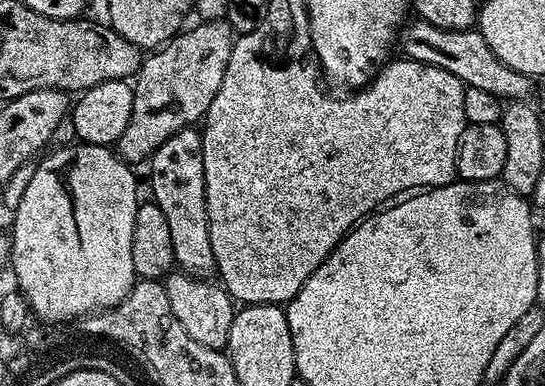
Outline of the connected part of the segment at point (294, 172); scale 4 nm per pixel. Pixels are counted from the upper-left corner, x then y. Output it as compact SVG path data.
M245 34L234 41L231 60L227 60L227 72L223 72L223 84L219 84L219 92L215 100L211 100L211 108L203 119L201 143L207 220L211 232L211 252L215 252L216 277L232 296L234 303L275 306L288 304L299 292L299 288L303 288L311 272L315 272L315 268L319 268L319 264L327 260L329 253L345 239L345 235L378 208L410 192L446 186L455 181L459 140L467 125L463 108L466 85L459 80L459 76L451 76L451 72L429 66L426 62L393 60L377 71L369 85L346 93L349 94L346 98L328 98L324 89L313 90L313 78L309 78L309 70L301 70L301 66L289 66L289 70L269 70L269 66L257 66L257 62L253 62L253 46L249 46L249 42L253 42L253 38L248 38Z

